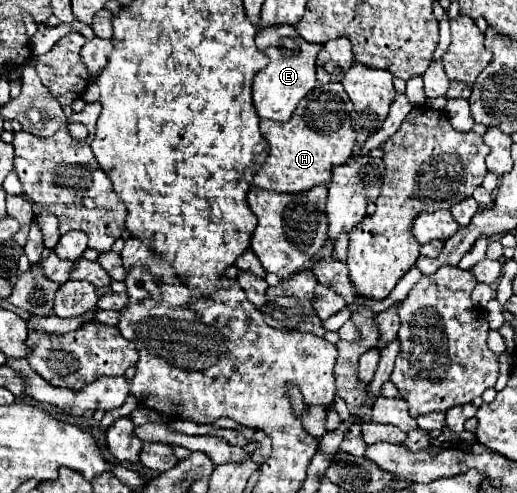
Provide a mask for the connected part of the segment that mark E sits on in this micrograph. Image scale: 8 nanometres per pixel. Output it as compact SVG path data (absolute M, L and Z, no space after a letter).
M269 26L257 32L255 42L261 50L269 50L269 66L261 72L257 72L253 80L253 104L257 108L259 118L269 118L277 122L287 122L301 102L301 98L315 88L315 58L323 46L309 44L303 38L299 38L295 26Z

